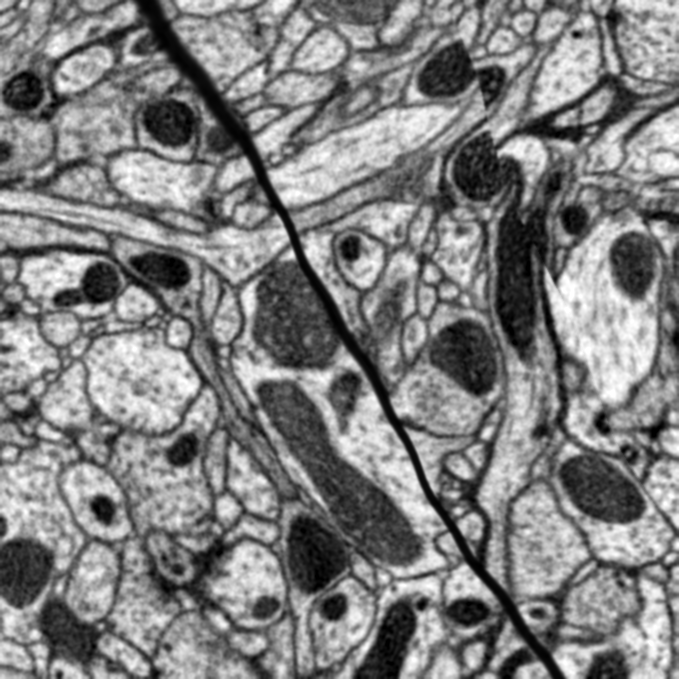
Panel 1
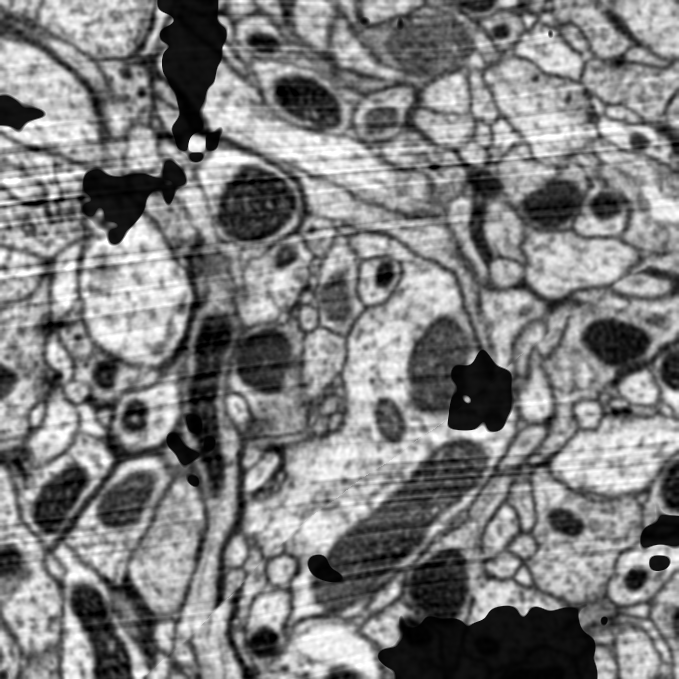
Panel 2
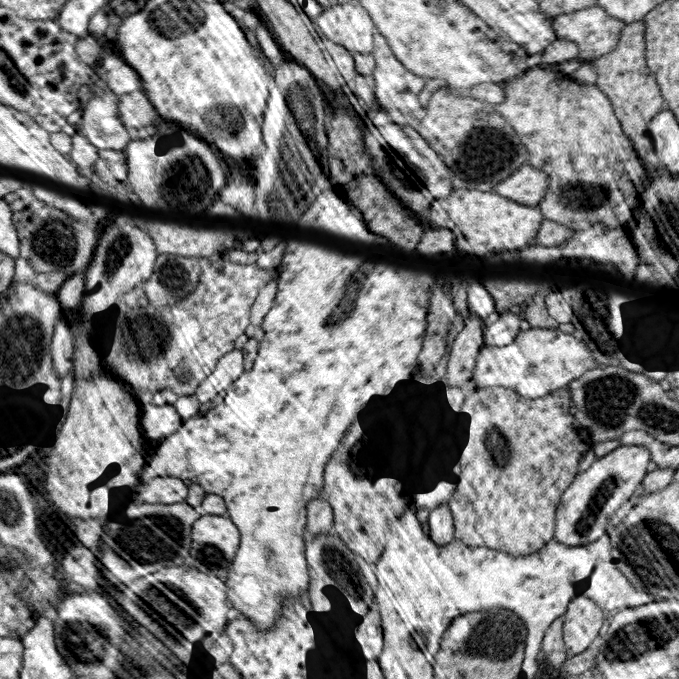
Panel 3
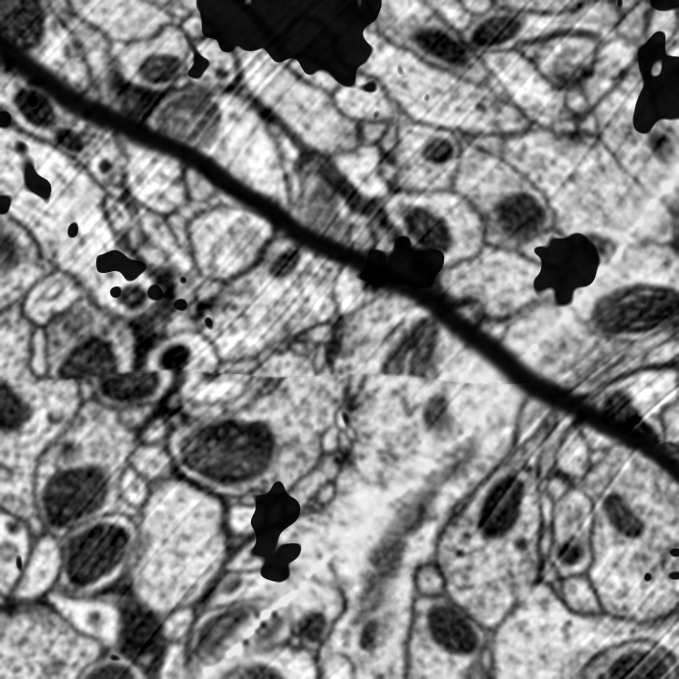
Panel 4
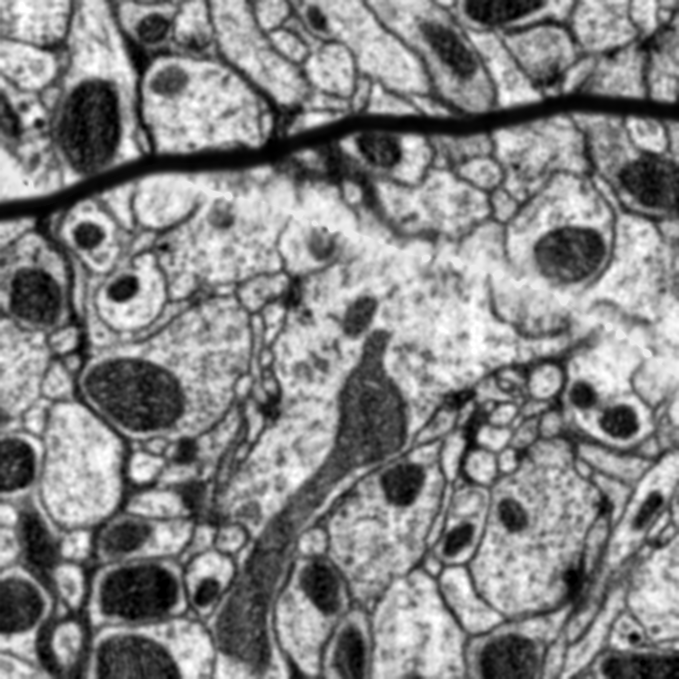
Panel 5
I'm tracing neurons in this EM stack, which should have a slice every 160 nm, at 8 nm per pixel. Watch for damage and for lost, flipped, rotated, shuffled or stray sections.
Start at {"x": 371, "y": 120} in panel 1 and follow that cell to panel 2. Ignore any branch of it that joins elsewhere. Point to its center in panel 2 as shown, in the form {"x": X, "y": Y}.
{"x": 230, "y": 105}

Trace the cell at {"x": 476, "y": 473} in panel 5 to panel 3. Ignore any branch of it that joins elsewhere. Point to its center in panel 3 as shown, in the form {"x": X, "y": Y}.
{"x": 463, "y": 348}

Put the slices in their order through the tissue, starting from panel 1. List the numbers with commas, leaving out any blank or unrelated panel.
1, 2, 3, 4, 5

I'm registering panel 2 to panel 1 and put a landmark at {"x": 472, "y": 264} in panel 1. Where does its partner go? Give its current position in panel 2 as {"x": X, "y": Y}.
{"x": 270, "y": 290}

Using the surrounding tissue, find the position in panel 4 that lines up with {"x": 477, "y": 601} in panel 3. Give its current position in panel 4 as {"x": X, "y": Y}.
{"x": 620, "y": 646}

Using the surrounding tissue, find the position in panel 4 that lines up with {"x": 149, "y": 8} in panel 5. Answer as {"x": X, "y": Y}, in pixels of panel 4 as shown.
{"x": 155, "y": 50}

